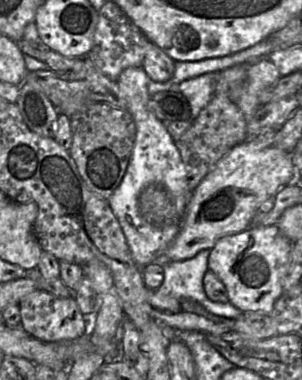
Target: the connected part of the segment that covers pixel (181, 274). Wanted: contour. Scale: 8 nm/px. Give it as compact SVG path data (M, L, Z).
M209 249L199 251L193 258L166 262L163 267L163 282L156 289L158 296L189 298L200 303L217 316L236 319L242 311L230 302L211 301L205 294L203 277L208 270Z

